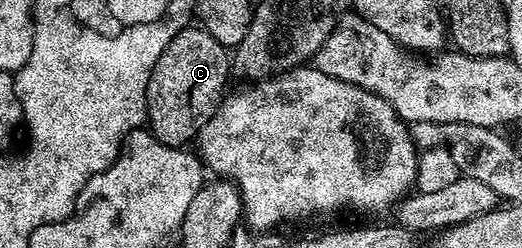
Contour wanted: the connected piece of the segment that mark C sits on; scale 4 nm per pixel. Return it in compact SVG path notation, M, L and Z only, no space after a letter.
M201 27L182 29L151 68L146 119L151 134L161 143L176 147L186 146L186 141L194 142L223 100L228 88L227 72L230 74L232 69L228 46L217 43Z

